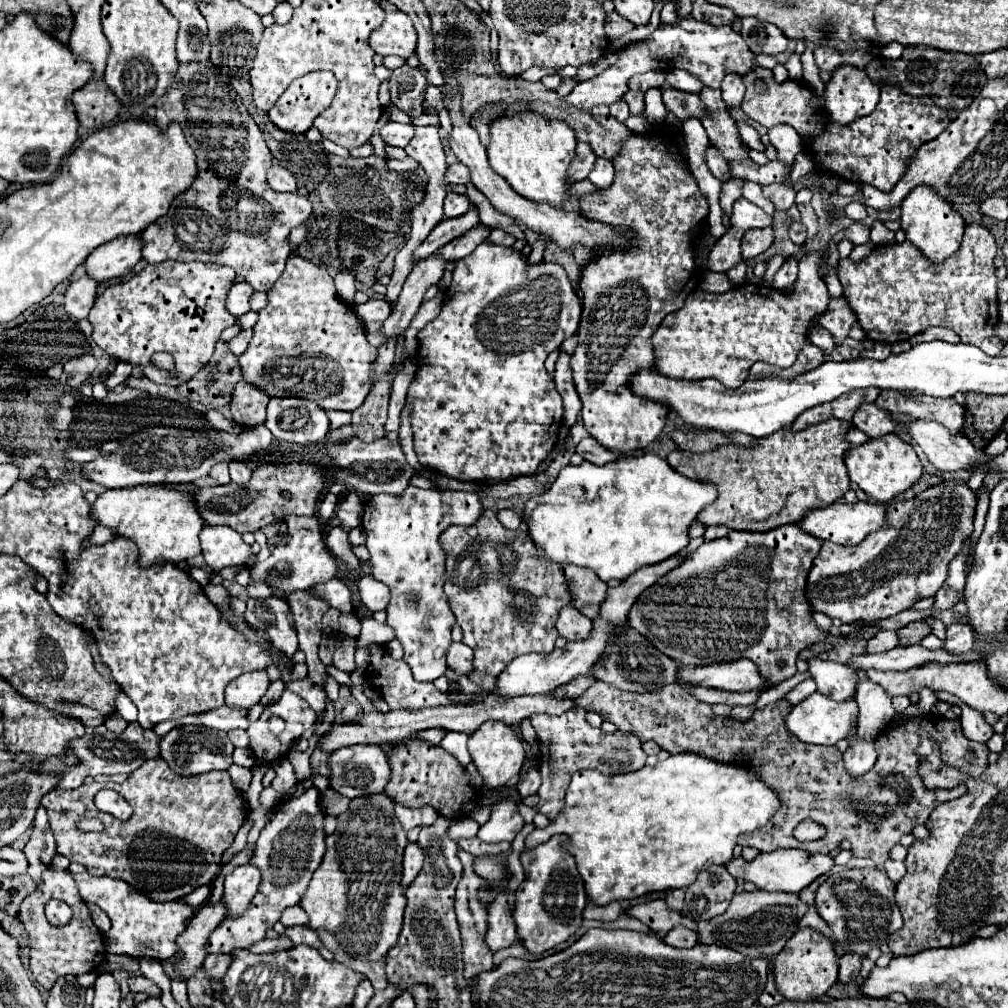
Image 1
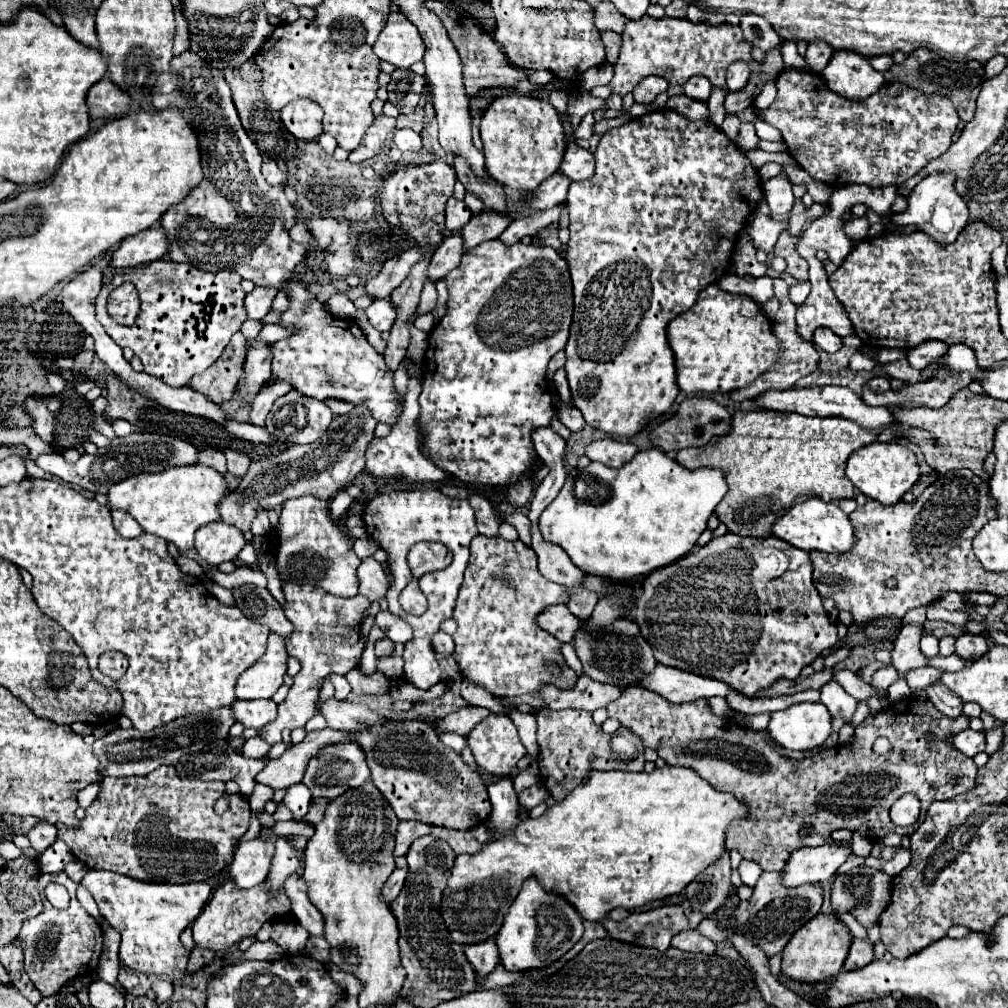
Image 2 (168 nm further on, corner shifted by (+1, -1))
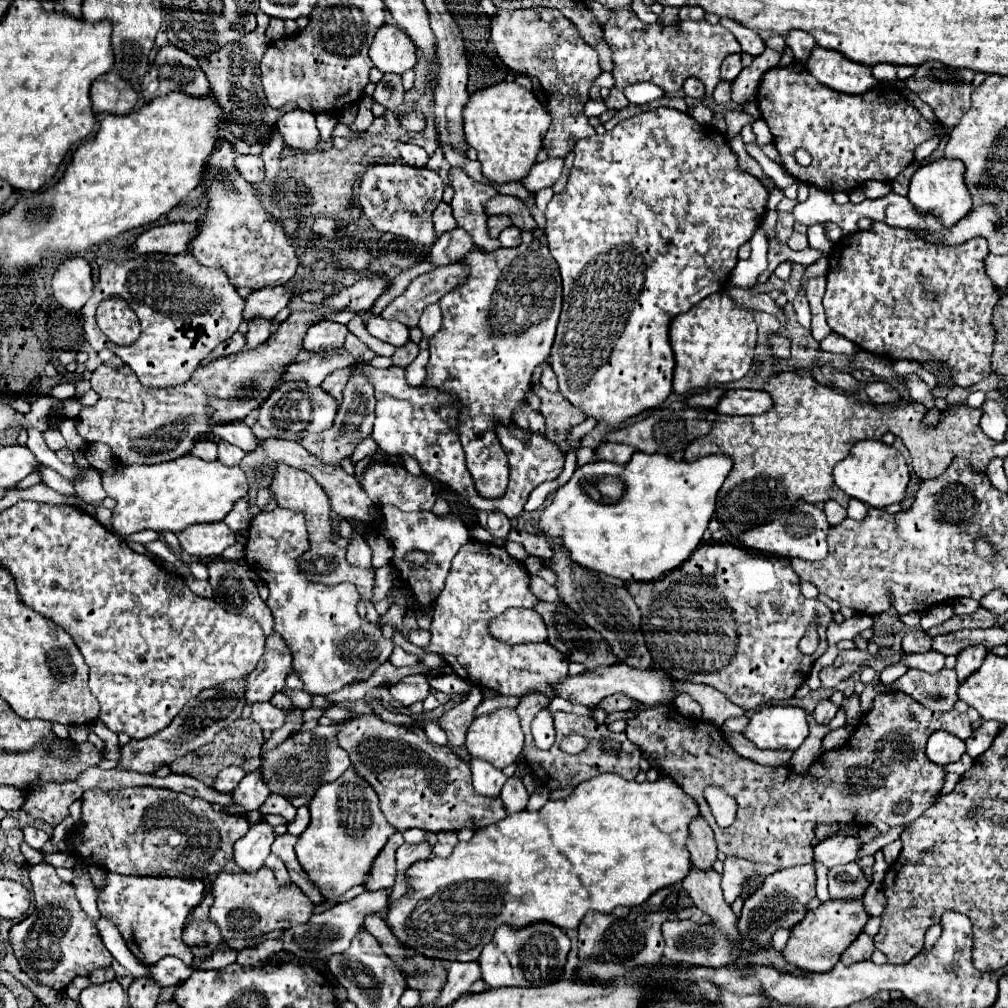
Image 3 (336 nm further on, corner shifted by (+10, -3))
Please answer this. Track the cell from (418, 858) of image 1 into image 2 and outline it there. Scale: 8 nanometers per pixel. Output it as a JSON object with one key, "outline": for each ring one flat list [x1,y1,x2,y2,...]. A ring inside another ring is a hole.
{"outline":[[397,868,397,870,389,876,389,880,385,882,385,888,381,890,381,894,383,894,383,898,385,898,387,902,393,902,393,900,399,896,399,892,401,892,401,888,403,888,403,882,405,882,405,876,407,876,407,868]]}

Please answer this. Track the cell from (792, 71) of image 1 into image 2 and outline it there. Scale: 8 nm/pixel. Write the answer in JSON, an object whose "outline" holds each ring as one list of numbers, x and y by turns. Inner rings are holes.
{"outline":[[645,16,639,22,627,22,623,36,623,46,621,54,615,62,615,74,611,80,613,94,625,96,629,94,641,78,649,74,657,74,667,78,671,84,683,84,691,76,701,74,709,78,713,86,725,88,725,72,729,64,733,62,745,62,753,74,761,72,761,62,757,62,751,56,751,46,749,42,743,40,741,28,733,24,719,24,719,26,709,26,709,24,693,24,687,18,651,18]]}

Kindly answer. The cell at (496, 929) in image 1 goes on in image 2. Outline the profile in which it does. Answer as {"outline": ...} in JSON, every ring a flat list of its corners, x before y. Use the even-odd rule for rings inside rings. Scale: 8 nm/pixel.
{"outline":[[495,936,489,938,489,942,479,942,477,946,465,946,465,956,477,974,487,976,499,962]]}

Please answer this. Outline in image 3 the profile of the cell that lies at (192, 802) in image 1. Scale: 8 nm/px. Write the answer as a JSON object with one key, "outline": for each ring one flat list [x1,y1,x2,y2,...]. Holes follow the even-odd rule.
{"outline":[[90,788,82,796,82,826,72,830,74,858,86,864,102,864,108,872,124,876,178,876,204,880,220,874,232,858,234,842,248,832,250,824,244,816,228,816,216,812,206,800,188,794,176,794,162,788,120,788,100,790]]}

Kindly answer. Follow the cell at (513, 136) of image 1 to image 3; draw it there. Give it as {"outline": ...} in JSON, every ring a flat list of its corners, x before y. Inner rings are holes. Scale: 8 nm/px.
{"outline":[[498,82,470,94,464,106,464,136,478,152,482,174,490,182,506,184,522,180,534,166,542,138,550,126,550,114,536,96,516,82]]}

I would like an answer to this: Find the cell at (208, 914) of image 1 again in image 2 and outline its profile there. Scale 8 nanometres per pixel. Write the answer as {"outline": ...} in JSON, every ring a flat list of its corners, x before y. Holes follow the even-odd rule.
{"outline":[[227,880,215,888,215,892,211,894,203,912,195,918,193,940,195,940,195,946,199,946,199,948,223,952,229,946,233,946,235,942,239,942,241,938,257,934,257,930,267,920,277,920,289,912,291,912,291,904,289,904,289,898,285,896,285,892,277,894,277,898,271,898,267,882,263,882,261,886,249,888,249,890,241,890,231,880]]}

